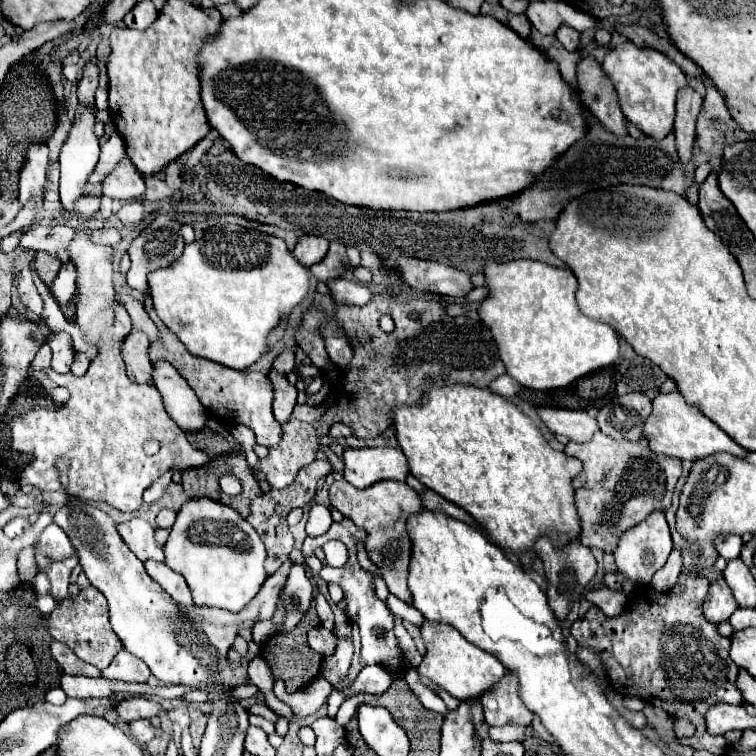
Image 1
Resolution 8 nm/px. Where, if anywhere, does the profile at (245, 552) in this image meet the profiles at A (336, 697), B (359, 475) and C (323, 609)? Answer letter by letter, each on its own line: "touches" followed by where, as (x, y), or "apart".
A: apart
B: apart
C: apart

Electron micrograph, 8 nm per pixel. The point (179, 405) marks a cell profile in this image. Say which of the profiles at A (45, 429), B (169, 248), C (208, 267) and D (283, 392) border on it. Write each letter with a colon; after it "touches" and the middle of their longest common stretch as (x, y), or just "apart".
A: touches (167, 412)
B: apart
C: apart
D: apart

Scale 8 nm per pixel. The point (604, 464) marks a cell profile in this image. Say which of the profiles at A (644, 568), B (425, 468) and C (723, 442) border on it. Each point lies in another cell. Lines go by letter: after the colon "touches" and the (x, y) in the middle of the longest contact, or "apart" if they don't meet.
A: touches (633, 527)
B: touches (572, 488)
C: touches (660, 453)

